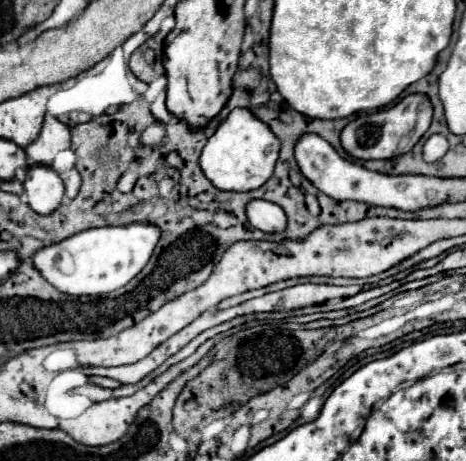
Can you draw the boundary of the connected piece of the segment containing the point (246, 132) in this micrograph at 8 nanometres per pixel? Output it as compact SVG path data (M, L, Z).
M235 109L229 113L229 117L219 125L219 129L203 147L199 165L203 175L219 191L245 193L259 189L273 175L277 157L279 157L279 141L271 133L271 129L263 121L255 119L251 111Z

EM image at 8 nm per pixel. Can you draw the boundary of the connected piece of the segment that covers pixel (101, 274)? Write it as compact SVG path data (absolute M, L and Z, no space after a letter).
M133 223L127 227L97 227L33 253L33 267L67 295L103 295L127 285L149 261L161 231L155 225Z

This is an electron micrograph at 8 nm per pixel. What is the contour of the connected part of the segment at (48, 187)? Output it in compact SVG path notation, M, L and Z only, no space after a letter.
M31 165L27 169L27 179L23 183L29 207L39 215L51 215L63 199L63 181L61 177L45 165Z

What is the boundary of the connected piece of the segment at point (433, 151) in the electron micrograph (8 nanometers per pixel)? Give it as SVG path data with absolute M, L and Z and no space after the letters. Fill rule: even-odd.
M431 135L425 145L423 145L423 159L427 163L433 163L433 161L439 161L449 149L449 143L443 135Z

